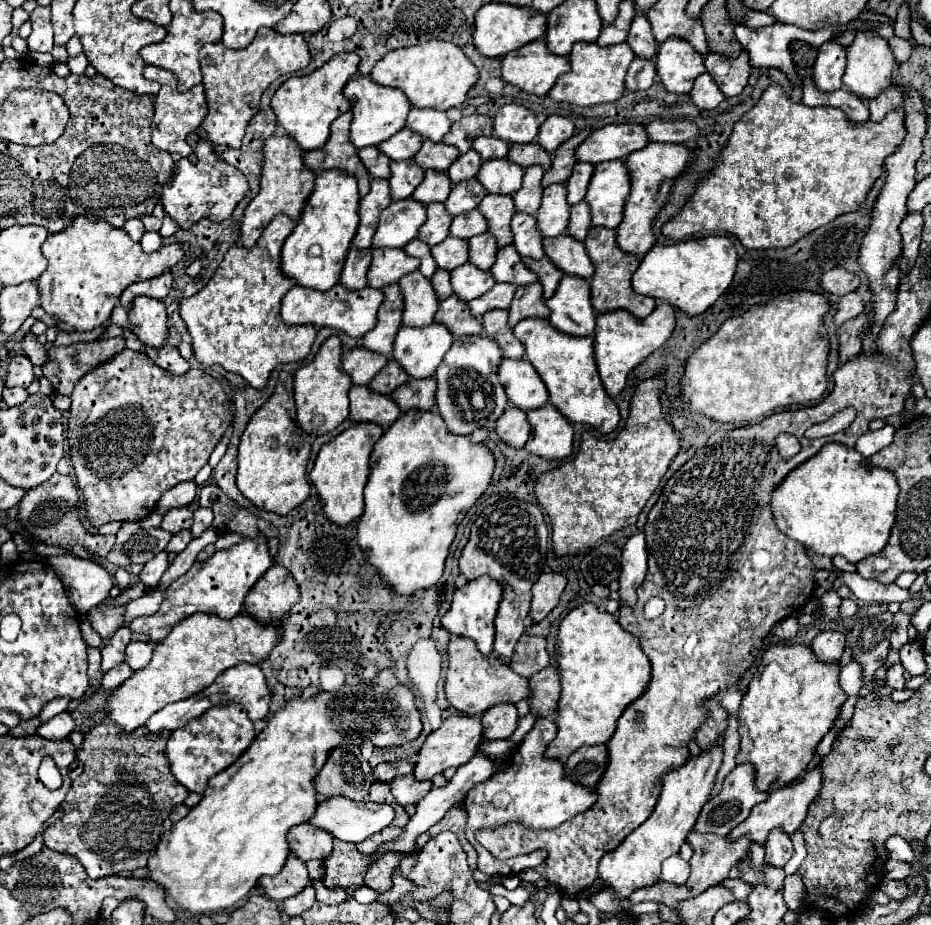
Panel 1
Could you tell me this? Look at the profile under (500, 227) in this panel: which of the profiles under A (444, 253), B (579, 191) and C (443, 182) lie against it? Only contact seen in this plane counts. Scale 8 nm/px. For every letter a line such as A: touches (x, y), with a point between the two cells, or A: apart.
A: apart
B: apart
C: apart

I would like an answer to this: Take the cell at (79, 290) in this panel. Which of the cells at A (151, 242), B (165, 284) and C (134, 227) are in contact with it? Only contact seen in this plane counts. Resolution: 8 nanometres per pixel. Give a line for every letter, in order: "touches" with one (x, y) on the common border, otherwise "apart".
A: touches (148, 252)
B: touches (140, 280)
C: touches (129, 235)

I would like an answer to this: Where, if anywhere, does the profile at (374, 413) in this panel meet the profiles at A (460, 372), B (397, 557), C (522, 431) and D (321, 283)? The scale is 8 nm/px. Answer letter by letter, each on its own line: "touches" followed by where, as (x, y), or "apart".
A: apart
B: touches (393, 421)
C: apart
D: apart

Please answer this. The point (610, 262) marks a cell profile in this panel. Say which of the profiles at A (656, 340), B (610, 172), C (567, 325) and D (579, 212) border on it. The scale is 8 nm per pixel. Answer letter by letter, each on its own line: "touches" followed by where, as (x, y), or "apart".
A: touches (630, 312)
B: touches (604, 226)
C: touches (590, 297)
D: touches (587, 233)

